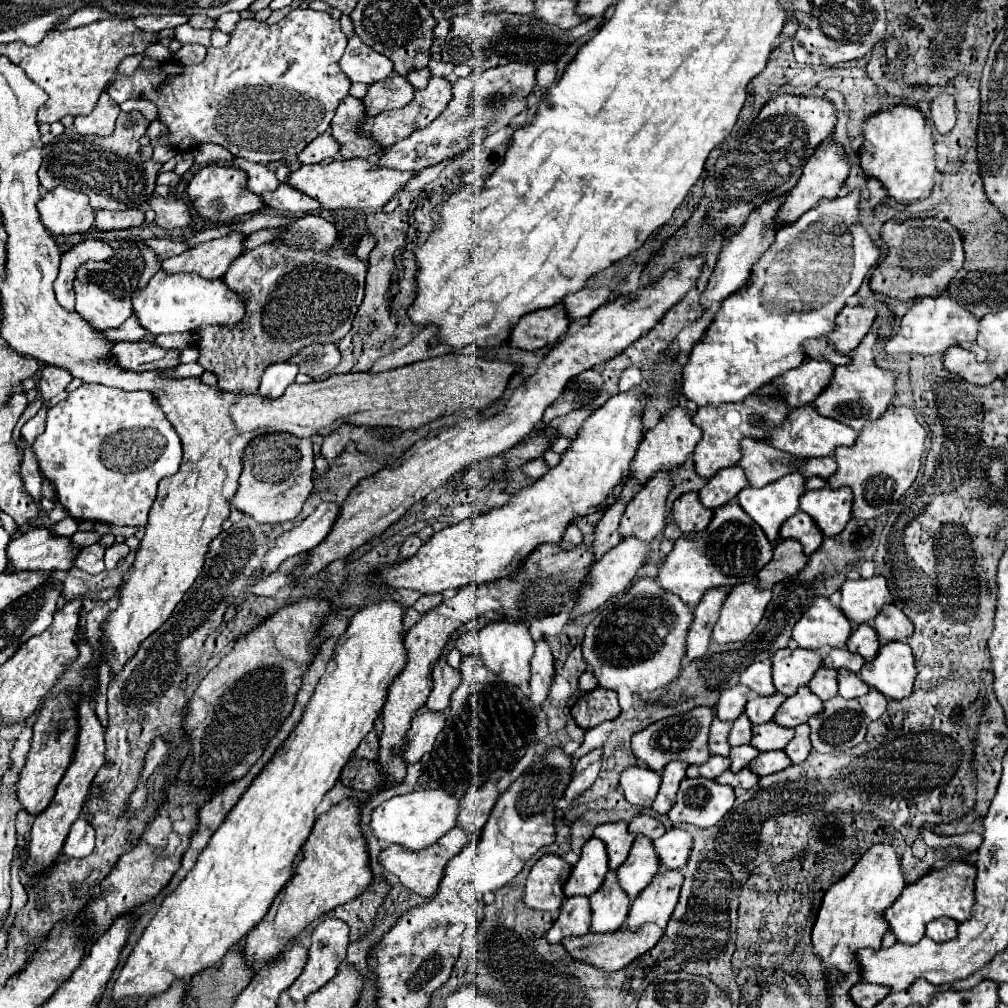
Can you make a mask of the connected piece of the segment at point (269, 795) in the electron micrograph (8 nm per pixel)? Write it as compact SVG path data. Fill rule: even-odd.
M379 600L379 602L373 602L373 604L365 606L363 610L359 610L359 612L351 618L351 624L347 626L347 630L345 630L345 632L339 636L339 640L337 640L335 654L333 654L333 658L329 660L325 674L319 678L319 684L315 686L315 692L313 692L313 696L311 696L309 702L307 702L307 708L305 708L305 712L303 712L303 718L301 718L299 724L295 726L295 734L285 742L283 750L267 764L267 768L251 782L251 786L245 790L245 794L241 796L241 800L239 800L239 802L233 806L233 810L229 812L225 824L221 824L221 828L211 836L211 840L209 840L205 852L201 852L201 856L197 858L197 864L193 866L193 870L185 876L185 880L177 886L177 890L163 900L159 912L153 916L153 920L151 920L149 926L145 928L141 940L137 942L137 946L135 946L133 952L131 952L131 956L127 958L127 964L123 966L117 984L113 986L113 1000L115 1000L115 1002L127 1002L127 1000L133 1000L133 998L143 998L143 996L149 998L149 996L161 994L161 992L165 992L165 990L169 988L169 984L171 984L173 980L177 980L177 978L189 982L189 980L191 980L197 972L201 972L203 968L221 962L221 958L225 956L225 952L229 950L229 946L241 942L241 940L255 928L255 924L267 914L267 910L269 910L269 906L271 906L275 894L277 894L277 892L285 886L285 882L293 876L293 862L295 862L295 858L299 856L299 850L301 850L303 842L305 842L307 836L311 834L311 828L313 828L313 822L315 822L315 808L319 806L319 802L323 800L323 796L335 786L335 782L339 780L339 774L341 774L343 766L349 762L349 758L351 758L353 752L357 750L359 742L373 730L375 720L379 718L381 708L383 708L383 704L385 704L385 700L387 700L387 688L389 688L389 684L391 684L391 682L395 680L395 676L405 668L407 650L405 650L405 646L403 646L403 636L405 636L403 614L405 614L405 612L403 612L403 608L401 608L401 604L399 604L397 600Z

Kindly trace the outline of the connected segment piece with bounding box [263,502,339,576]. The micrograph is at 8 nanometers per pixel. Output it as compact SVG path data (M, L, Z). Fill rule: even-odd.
M321 502L317 510L307 516L299 526L283 532L277 540L275 546L267 552L263 558L263 576L275 572L283 560L289 556L297 556L301 552L313 550L317 544L321 544L331 532L331 526L335 524L339 506L333 502Z

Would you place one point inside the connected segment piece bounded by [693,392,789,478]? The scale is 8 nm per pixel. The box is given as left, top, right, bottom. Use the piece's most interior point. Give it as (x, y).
(724, 427)

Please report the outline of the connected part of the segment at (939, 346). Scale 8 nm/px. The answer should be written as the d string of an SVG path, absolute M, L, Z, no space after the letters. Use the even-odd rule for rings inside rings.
M947 294L935 296L935 298L917 298L909 312L901 318L899 332L893 336L893 340L887 342L885 352L889 356L899 354L943 354L951 346L971 344L977 336L977 320L955 300L951 300Z

